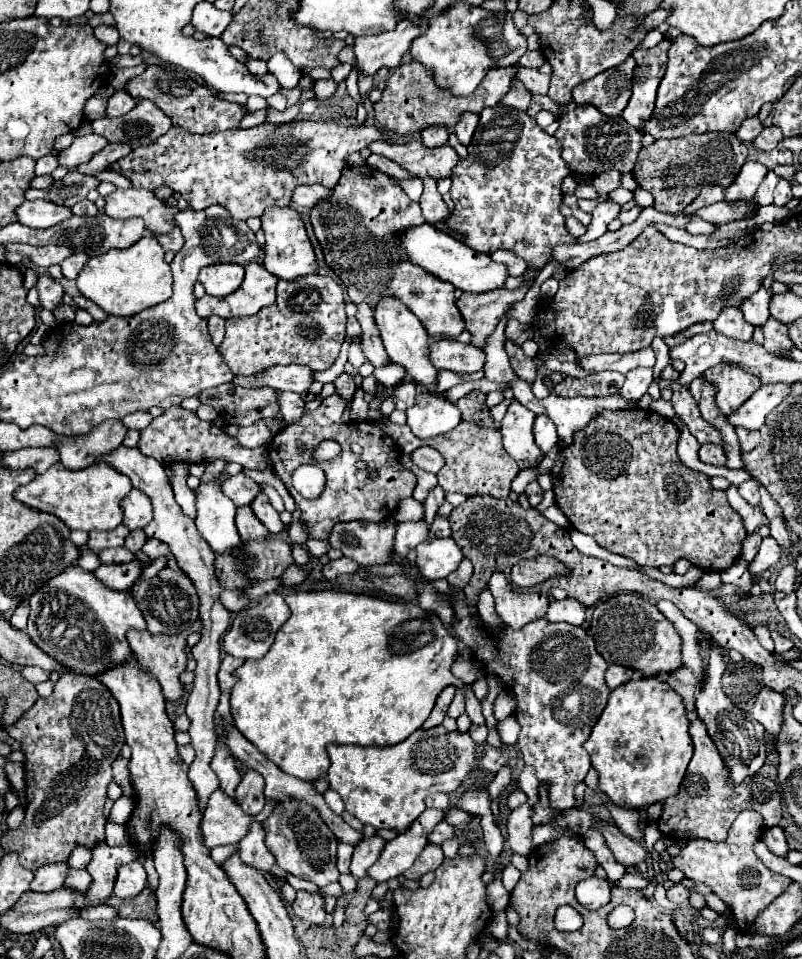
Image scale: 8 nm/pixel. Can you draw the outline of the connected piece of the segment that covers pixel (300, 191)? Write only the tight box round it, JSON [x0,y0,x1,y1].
[292,184,330,208]

